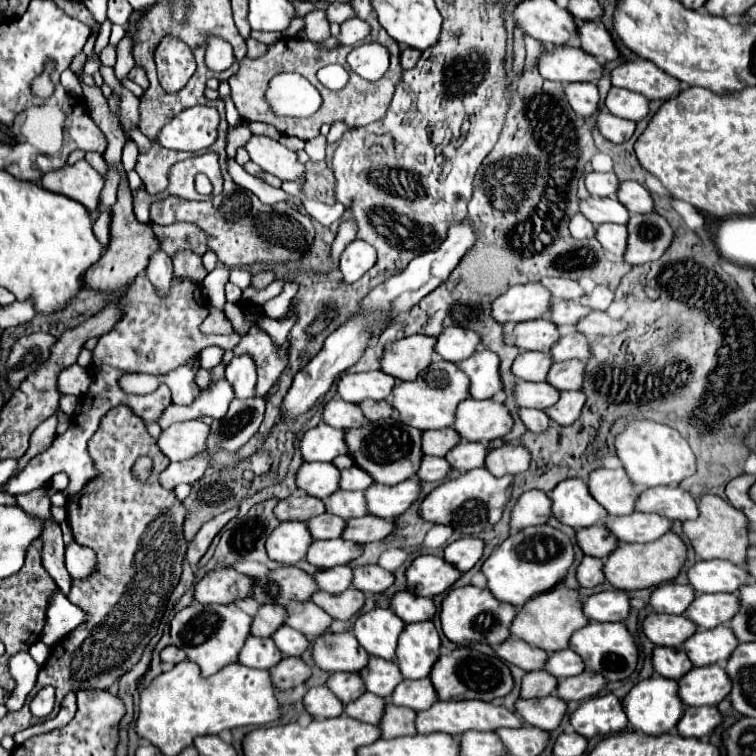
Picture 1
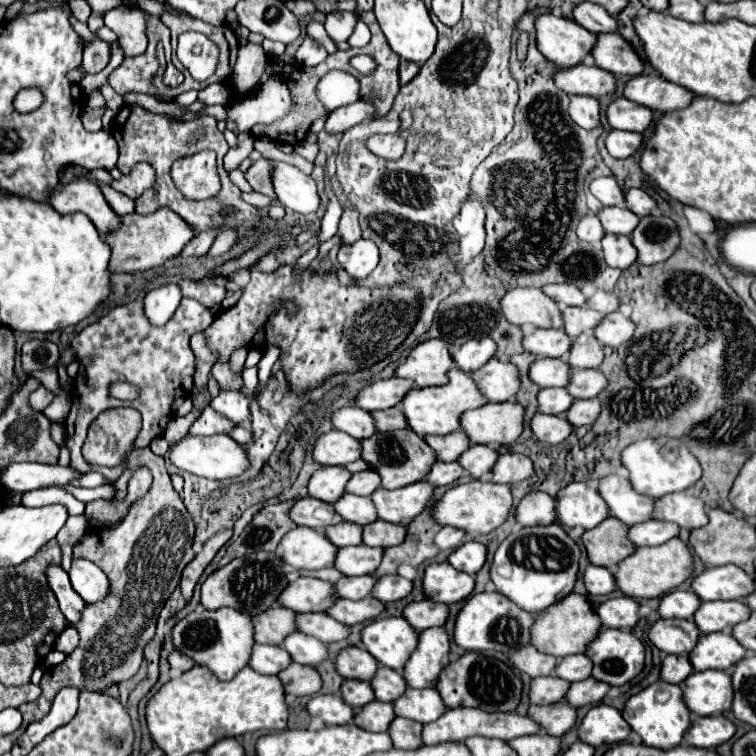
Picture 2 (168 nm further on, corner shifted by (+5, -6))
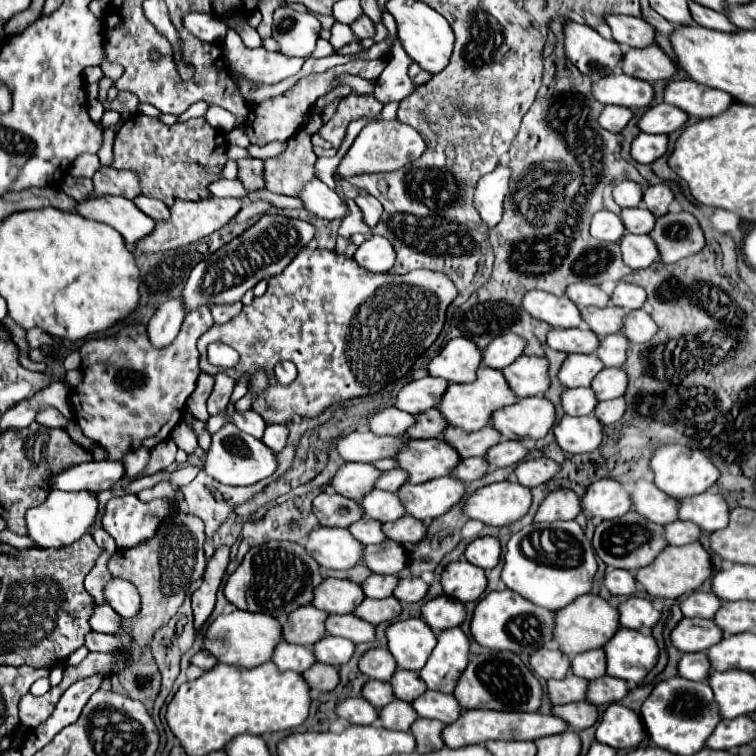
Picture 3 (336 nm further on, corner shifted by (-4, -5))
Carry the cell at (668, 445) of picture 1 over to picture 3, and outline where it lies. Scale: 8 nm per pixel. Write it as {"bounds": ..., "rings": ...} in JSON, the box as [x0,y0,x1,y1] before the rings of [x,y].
{"bounds":[651,443,719,499],"rings":[[[669,443],[669,445],[659,447],[651,457],[651,469],[655,473],[655,479],[653,479],[655,485],[663,493],[667,493],[675,499],[699,495],[699,493],[707,491],[719,479],[717,467],[711,463],[711,459],[705,453],[689,449],[689,447],[679,445],[679,443]]]}

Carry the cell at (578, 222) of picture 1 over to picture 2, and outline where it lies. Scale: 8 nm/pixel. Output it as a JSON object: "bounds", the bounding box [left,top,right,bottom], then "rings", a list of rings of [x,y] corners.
{"bounds":[576,214,606,244],"rings":[[[586,214],[586,216],[580,220],[580,224],[578,224],[578,228],[576,228],[576,234],[578,234],[578,238],[584,240],[584,242],[598,244],[598,242],[604,238],[606,232],[604,232],[604,228],[602,228],[602,224],[600,224],[600,220],[598,220],[596,214]]]}

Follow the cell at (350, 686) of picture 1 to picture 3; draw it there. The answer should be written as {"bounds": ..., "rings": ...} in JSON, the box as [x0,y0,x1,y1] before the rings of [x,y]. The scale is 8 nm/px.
{"bounds":[361,681,395,709],"rings":[[[367,681],[361,689],[361,695],[375,707],[375,709],[381,709],[385,707],[387,703],[391,703],[395,699],[389,683],[385,681]]]}

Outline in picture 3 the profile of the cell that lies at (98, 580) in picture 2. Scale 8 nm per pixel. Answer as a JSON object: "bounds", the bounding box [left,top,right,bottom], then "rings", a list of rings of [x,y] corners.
{"bounds":[103,577,139,617],"rings":[[[111,577],[105,585],[103,585],[103,595],[107,599],[107,603],[121,615],[121,617],[133,617],[137,613],[137,605],[139,605],[139,595],[137,589],[119,577]]]}

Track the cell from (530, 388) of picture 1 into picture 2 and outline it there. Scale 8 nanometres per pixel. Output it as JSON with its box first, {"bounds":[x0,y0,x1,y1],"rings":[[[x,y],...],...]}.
{"bounds":[538,388,574,414],"rings":[[[542,388],[538,394],[538,410],[544,414],[564,414],[572,402],[574,396],[570,396],[566,388]]]}

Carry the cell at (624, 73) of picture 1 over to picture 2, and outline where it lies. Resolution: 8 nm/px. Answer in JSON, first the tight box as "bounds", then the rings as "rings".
{"bounds":[624,74,696,112],"rings":[[[640,74],[628,80],[624,96],[636,104],[660,112],[674,112],[676,108],[686,108],[696,98],[696,94],[656,74]]]}

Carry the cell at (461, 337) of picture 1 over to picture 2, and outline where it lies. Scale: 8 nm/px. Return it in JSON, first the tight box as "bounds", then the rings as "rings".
{"bounds":[452,338,496,372],"rings":[[[472,338],[462,346],[452,348],[452,358],[458,364],[458,368],[466,372],[474,372],[476,368],[482,368],[484,362],[488,362],[496,354],[496,342],[492,338]]]}

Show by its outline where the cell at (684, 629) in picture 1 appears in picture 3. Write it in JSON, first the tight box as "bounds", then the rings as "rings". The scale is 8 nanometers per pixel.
{"bounds":[671,619,721,653],"rings":[[[681,619],[671,631],[671,643],[683,653],[707,651],[721,637],[721,629],[711,619]]]}

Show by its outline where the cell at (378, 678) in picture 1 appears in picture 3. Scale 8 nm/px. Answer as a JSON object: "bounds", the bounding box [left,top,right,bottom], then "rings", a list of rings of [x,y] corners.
{"bounds":[391,669,427,701],"rings":[[[397,669],[391,677],[391,687],[393,687],[393,693],[397,699],[401,701],[415,701],[419,695],[423,695],[427,691],[425,683],[421,683],[421,677],[419,673],[415,671],[403,671],[403,669]]]}

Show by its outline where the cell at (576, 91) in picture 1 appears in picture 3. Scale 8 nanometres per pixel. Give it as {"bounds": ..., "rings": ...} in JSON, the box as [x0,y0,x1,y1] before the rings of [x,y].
{"bounds":[597,105,631,133],"rings":[[[605,105],[597,117],[597,123],[601,127],[605,127],[611,133],[619,133],[629,121],[631,121],[631,111],[627,107],[619,107],[619,105]]]}

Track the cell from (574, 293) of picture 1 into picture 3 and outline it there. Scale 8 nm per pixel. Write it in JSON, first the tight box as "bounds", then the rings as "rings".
{"bounds":[567,283,609,307],"rings":[[[575,283],[567,287],[567,297],[577,305],[577,307],[605,307],[609,305],[609,295],[603,293],[599,287],[595,285],[587,285],[587,283]]]}

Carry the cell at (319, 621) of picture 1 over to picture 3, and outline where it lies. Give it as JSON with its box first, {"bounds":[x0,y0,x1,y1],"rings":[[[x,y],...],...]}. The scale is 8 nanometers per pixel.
{"bounds":[325,615,375,643],"rings":[[[329,615],[325,629],[329,635],[345,637],[353,643],[367,643],[375,637],[375,627],[357,619],[355,615]]]}

